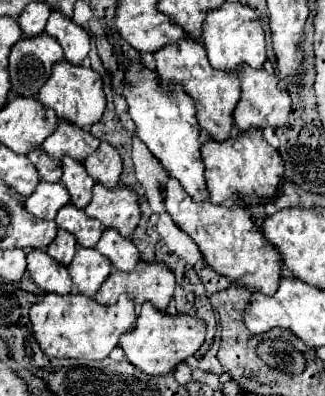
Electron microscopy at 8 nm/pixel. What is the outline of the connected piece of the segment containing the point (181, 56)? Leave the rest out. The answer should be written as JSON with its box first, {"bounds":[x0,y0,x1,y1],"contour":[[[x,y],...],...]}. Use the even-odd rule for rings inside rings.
{"bounds":[155,37,241,141],"contour":[[[189,37],[181,39],[177,45],[163,47],[161,51],[157,51],[155,61],[157,61],[157,73],[161,81],[169,89],[173,89],[175,85],[181,85],[183,91],[195,101],[201,129],[205,129],[215,141],[229,139],[231,127],[233,127],[233,109],[237,107],[237,101],[239,101],[239,87],[241,87],[239,75],[213,69],[209,65],[205,47],[199,41],[193,41]]]}

